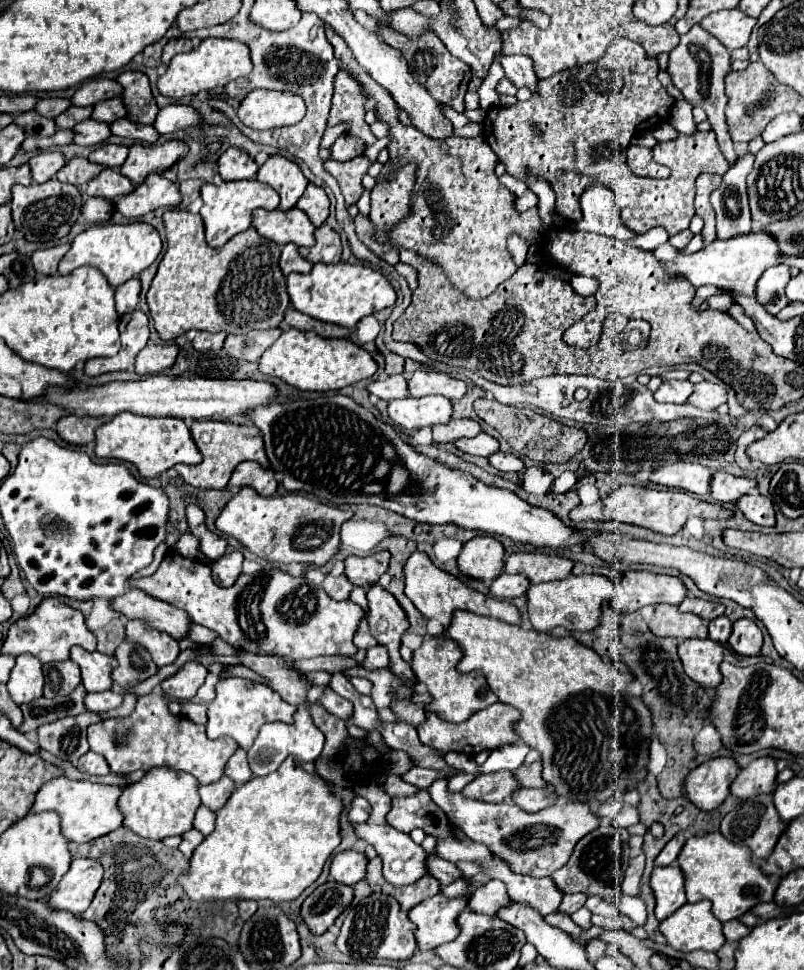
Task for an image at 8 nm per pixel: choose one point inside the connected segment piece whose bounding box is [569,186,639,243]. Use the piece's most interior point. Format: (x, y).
(600, 215)

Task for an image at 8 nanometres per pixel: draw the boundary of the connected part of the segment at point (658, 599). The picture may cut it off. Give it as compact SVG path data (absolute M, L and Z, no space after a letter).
M626 572L616 584L612 608L616 612L636 612L648 604L680 604L686 598L686 588L680 578L654 572Z

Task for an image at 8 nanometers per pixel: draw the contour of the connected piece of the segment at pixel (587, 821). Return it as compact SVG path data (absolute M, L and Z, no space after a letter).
M436 780L428 788L428 792L432 800L452 820L456 820L456 824L462 826L462 832L466 832L470 840L486 844L492 856L508 864L514 874L524 874L532 878L544 878L562 868L568 862L576 842L600 824L598 818L590 812L588 804L582 802L554 804L542 812L530 814L516 804L488 804L466 798L462 796L462 792L450 792L448 780Z

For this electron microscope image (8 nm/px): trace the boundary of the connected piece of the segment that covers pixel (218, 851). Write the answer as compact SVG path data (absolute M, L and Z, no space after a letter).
M286 758L282 766L268 776L252 778L238 786L226 806L216 812L216 828L194 850L190 874L180 878L182 888L194 902L206 900L262 900L274 902L296 900L322 872L328 856L340 844L340 814L344 806L330 790L328 782L318 774L304 772L294 758Z

